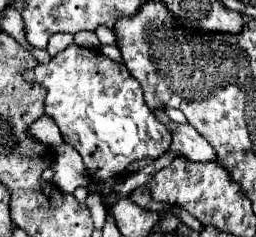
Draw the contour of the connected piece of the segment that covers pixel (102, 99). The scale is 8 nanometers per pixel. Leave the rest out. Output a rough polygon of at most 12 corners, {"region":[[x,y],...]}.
{"region":[[68,44],[24,70],[96,178],[172,142],[136,78]]}

